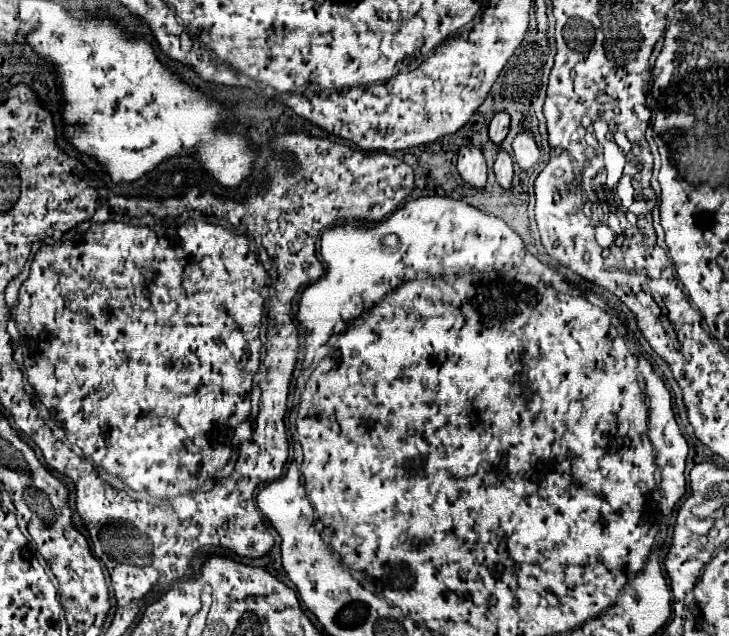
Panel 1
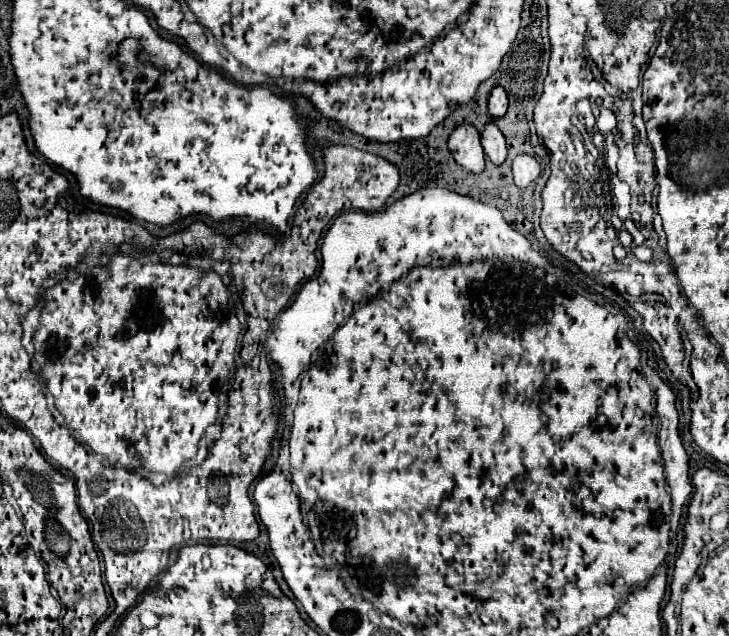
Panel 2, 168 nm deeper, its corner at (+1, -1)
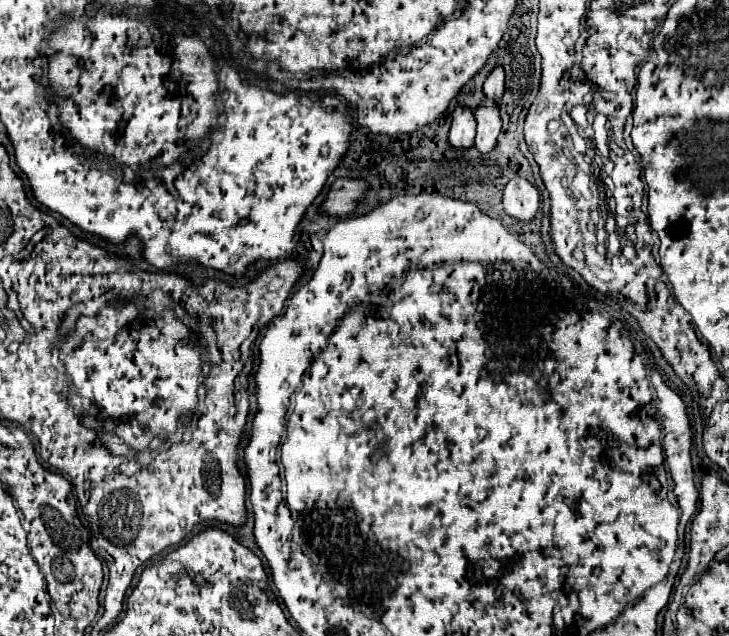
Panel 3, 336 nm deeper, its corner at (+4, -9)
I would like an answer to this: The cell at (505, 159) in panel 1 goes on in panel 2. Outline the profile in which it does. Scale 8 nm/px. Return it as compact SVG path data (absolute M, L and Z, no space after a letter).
M491 122L485 126L485 132L481 134L481 144L485 154L491 158L491 162L495 162L497 166L501 166L507 158L507 144L505 138L501 134L501 130Z

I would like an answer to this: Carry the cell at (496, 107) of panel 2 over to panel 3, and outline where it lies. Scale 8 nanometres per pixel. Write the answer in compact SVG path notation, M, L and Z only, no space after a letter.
M494 66L494 70L484 80L484 94L496 102L502 98L504 94L504 68L502 66Z

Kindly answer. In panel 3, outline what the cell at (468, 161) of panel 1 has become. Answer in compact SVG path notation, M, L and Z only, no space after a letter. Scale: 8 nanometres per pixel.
M456 104L452 112L452 128L450 128L450 144L458 150L468 148L474 144L474 132L476 132L476 120L468 106Z

